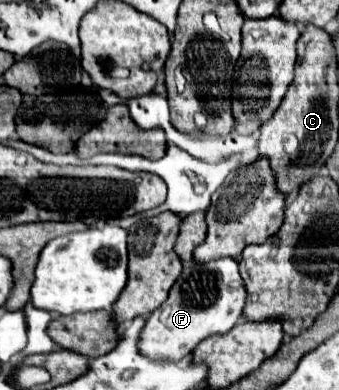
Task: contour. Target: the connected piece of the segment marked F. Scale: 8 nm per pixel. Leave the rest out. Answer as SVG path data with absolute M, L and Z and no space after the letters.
M217 259L209 263L185 265L181 277L169 291L167 301L151 313L139 337L139 353L149 359L179 361L215 333L227 333L241 317L245 307L245 285L235 259Z

